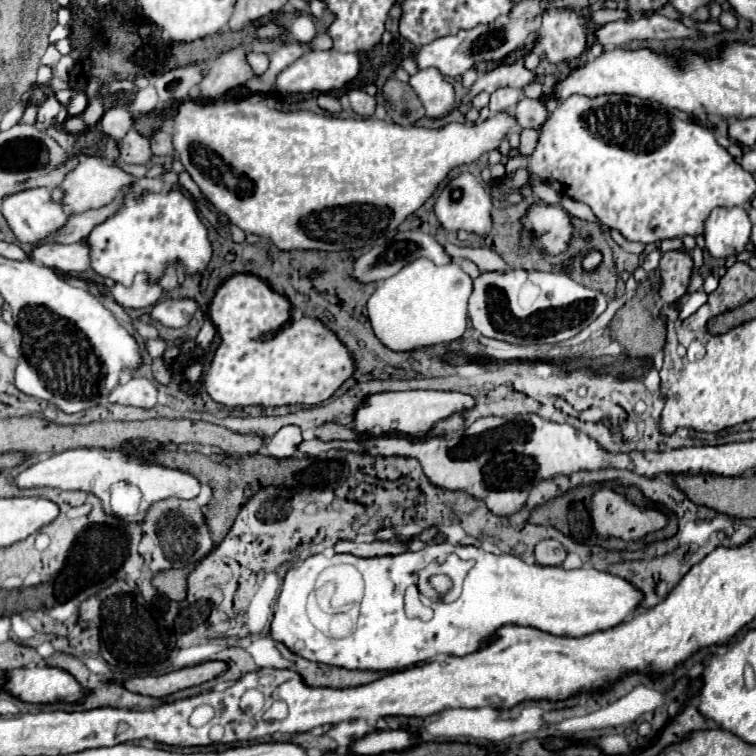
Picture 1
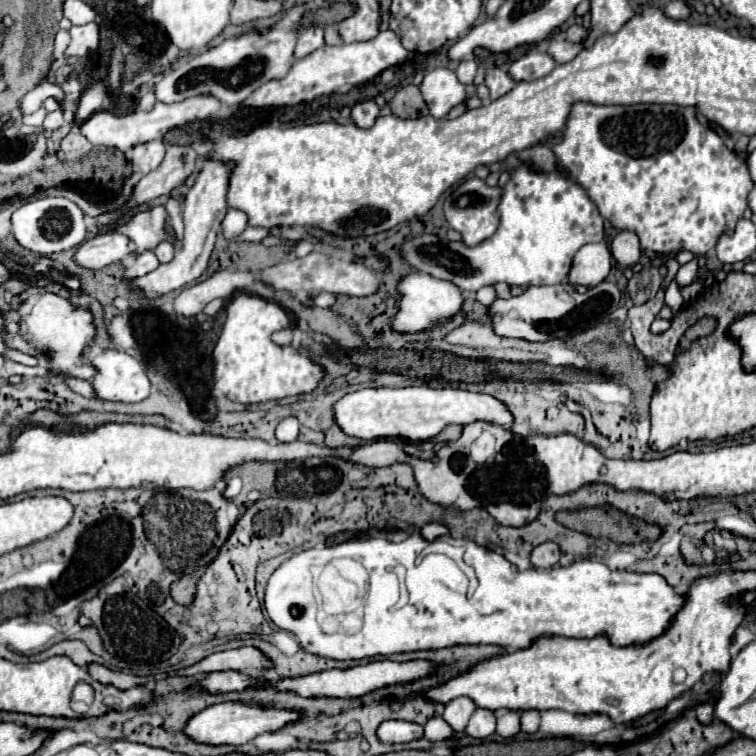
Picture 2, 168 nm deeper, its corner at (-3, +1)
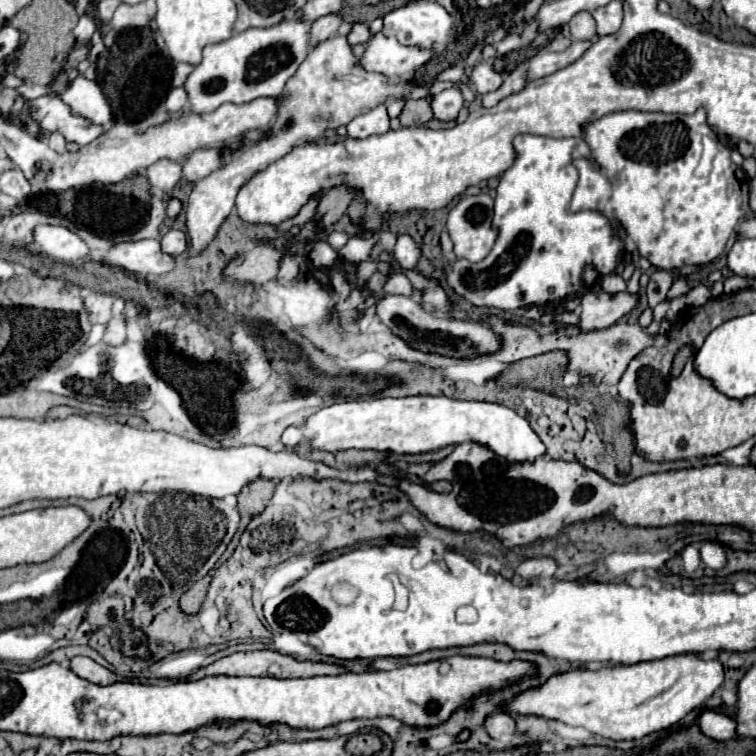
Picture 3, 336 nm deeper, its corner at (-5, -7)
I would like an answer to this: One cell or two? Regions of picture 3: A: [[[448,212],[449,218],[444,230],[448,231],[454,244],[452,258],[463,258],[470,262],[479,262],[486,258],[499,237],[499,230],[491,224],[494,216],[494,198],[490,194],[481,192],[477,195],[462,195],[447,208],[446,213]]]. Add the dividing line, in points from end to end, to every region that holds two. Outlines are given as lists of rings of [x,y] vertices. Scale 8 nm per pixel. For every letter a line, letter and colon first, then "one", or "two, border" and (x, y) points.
A: one

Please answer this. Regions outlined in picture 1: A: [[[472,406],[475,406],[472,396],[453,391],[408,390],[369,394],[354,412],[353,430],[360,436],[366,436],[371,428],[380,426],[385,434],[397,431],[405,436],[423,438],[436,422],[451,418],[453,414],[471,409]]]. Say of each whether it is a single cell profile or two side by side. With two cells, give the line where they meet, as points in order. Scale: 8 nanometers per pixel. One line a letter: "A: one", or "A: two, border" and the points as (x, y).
A: one

